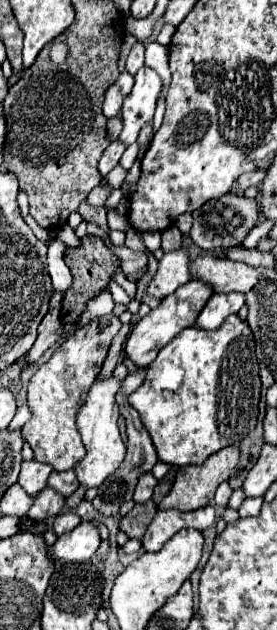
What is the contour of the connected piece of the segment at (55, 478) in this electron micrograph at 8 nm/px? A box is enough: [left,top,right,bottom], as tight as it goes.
[48,471,78,497]

